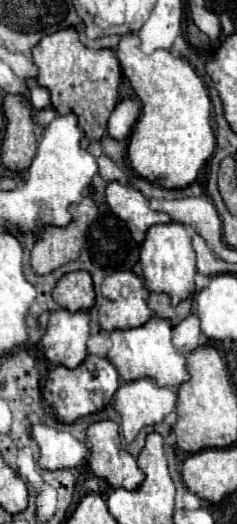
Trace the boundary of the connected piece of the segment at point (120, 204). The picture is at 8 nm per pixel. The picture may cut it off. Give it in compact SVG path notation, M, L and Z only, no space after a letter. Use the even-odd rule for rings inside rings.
M108 183L104 199L110 207L110 211L126 223L132 239L136 243L144 241L144 233L148 227L156 223L170 223L172 219L166 213L152 211L148 205L148 199L132 185L120 185L120 183Z

